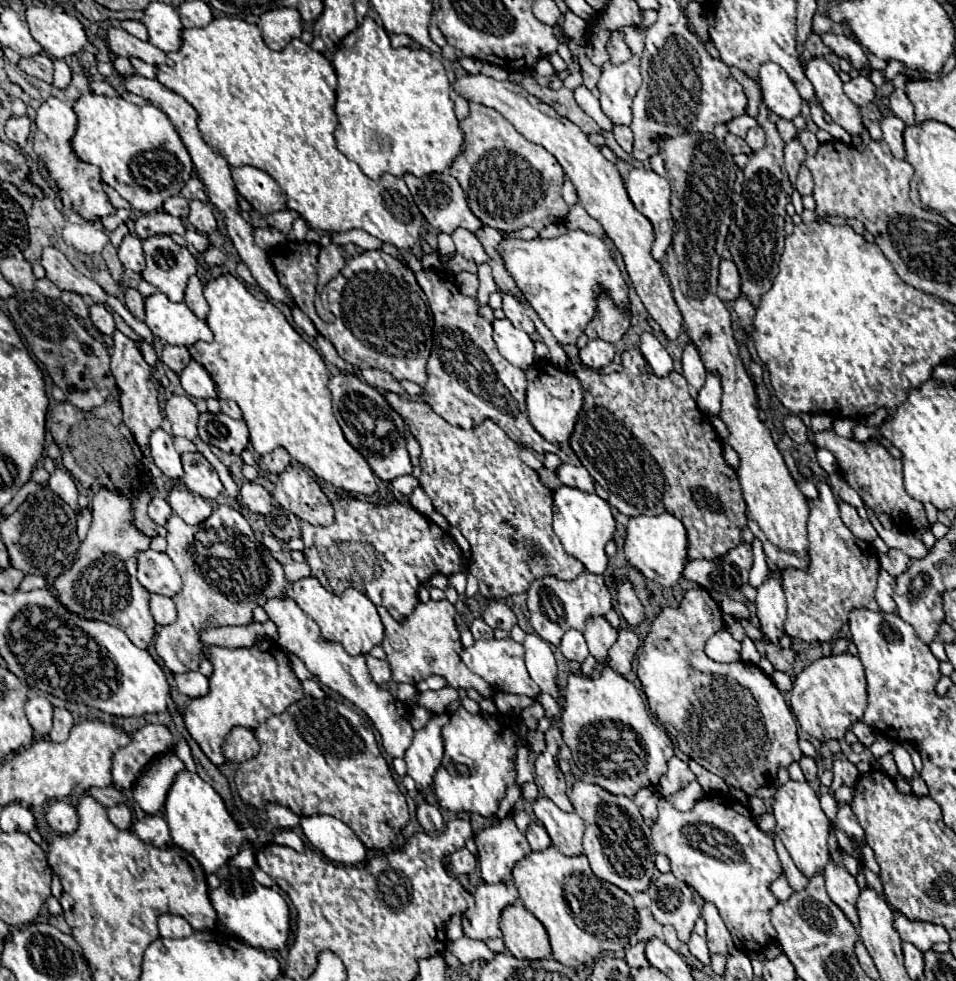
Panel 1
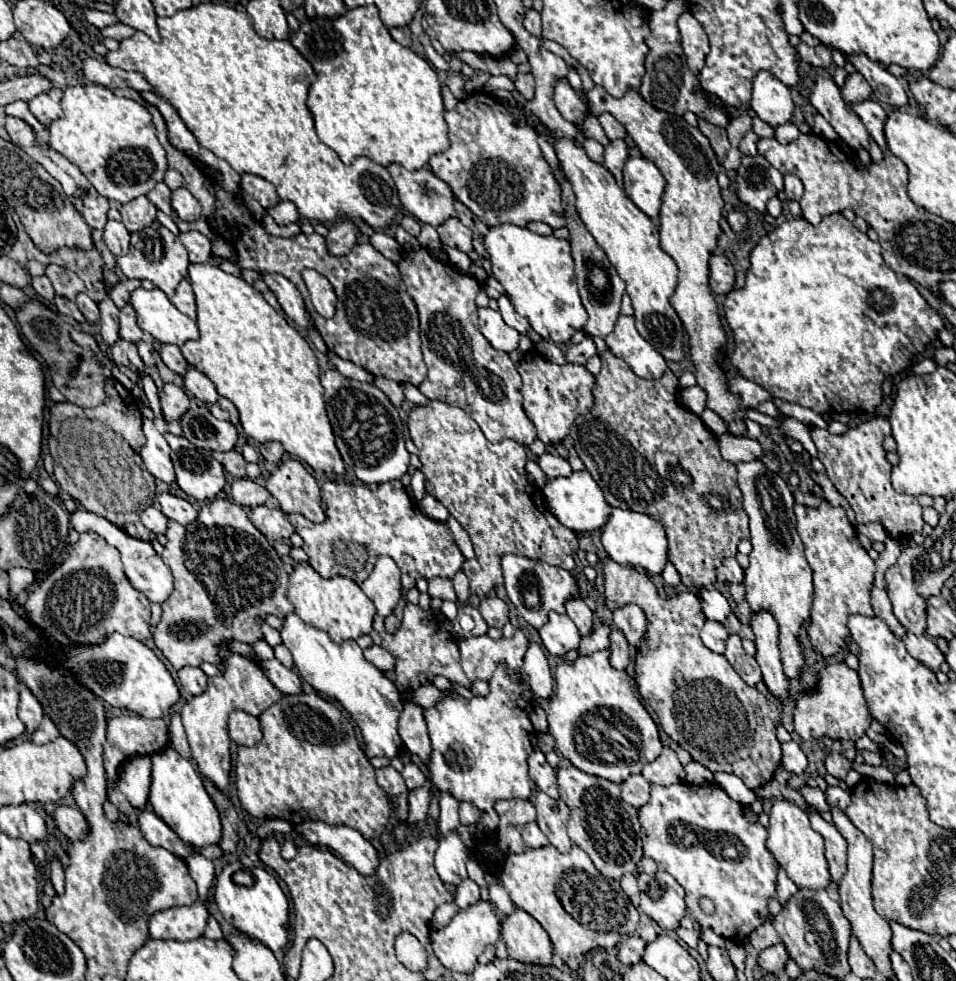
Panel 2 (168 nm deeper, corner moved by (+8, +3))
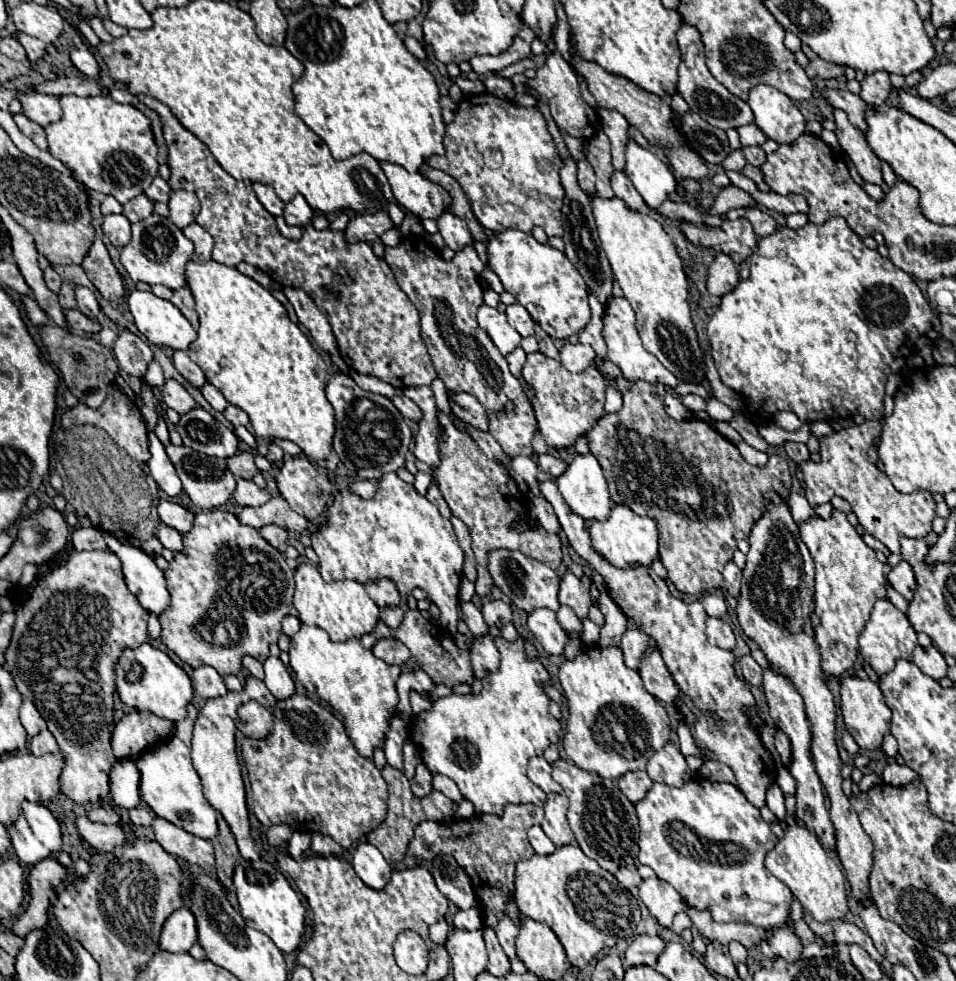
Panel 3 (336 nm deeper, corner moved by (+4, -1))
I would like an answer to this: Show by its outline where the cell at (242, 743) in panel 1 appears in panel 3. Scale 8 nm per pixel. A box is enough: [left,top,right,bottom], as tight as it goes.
[235,701,273,739]

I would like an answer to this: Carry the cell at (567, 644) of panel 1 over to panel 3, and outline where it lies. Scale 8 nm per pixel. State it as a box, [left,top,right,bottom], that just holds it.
[527,609,569,655]

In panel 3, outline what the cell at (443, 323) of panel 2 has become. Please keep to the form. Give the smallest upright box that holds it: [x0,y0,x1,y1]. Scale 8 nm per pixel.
[385,237,537,455]

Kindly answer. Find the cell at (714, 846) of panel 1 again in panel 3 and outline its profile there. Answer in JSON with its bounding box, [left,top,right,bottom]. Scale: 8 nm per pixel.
[635,779,793,927]

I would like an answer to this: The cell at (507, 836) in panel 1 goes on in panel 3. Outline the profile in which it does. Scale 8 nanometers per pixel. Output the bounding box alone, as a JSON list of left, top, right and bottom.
[453,905,483,931]

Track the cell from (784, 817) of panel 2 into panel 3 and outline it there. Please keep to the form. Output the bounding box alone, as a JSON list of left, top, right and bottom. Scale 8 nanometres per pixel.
[765,823,849,923]

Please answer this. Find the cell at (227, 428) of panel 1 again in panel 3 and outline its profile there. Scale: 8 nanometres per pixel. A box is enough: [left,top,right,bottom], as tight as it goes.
[177,407,239,459]

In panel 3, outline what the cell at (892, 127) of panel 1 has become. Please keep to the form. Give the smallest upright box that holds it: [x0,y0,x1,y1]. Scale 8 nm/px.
[825,89,873,133]

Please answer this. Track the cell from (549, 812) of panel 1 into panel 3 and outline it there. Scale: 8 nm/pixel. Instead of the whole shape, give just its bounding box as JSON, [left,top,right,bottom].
[541,793,575,847]

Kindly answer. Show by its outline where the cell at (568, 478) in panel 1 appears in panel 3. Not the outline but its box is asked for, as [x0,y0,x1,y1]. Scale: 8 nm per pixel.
[539,453,567,479]

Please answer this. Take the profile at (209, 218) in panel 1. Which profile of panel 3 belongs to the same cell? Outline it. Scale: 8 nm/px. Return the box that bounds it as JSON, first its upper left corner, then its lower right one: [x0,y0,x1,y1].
[169,191,201,227]

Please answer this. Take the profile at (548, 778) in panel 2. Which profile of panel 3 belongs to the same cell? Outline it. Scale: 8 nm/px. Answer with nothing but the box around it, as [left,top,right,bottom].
[527,757,563,793]

